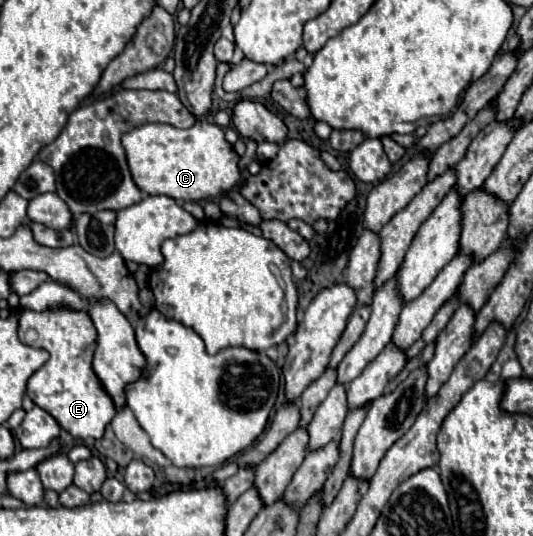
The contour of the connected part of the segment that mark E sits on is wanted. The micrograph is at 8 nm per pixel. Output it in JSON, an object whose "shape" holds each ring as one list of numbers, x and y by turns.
{"shape":[[23,309,19,315,19,339,29,347,45,349,49,353,49,361,27,381,27,393,33,403,55,417,61,429,65,429,73,439,101,439,117,409,91,367,97,339,91,319,81,311,63,309,37,313]]}

